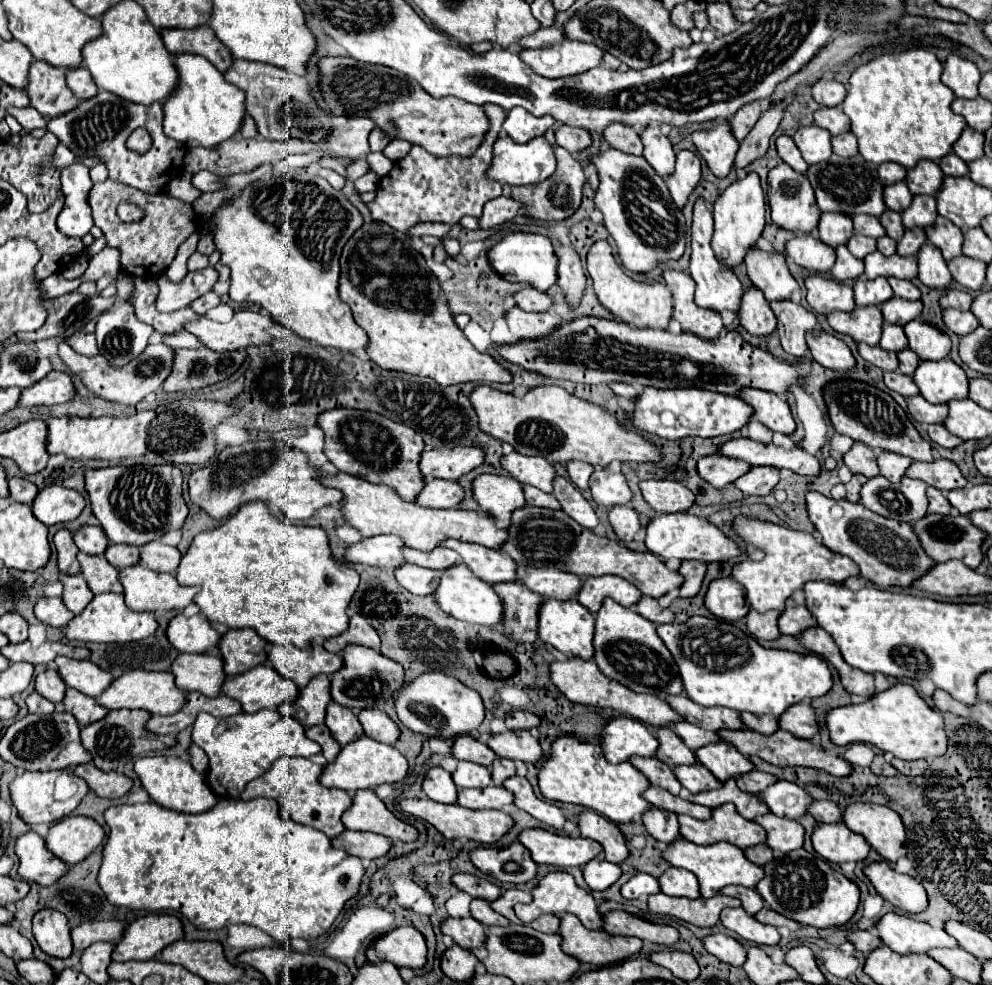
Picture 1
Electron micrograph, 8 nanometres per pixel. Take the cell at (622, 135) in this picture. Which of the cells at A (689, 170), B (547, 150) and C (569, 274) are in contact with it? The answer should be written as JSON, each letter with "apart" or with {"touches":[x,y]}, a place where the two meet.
{"A":"apart","B":"apart","C":"apart"}

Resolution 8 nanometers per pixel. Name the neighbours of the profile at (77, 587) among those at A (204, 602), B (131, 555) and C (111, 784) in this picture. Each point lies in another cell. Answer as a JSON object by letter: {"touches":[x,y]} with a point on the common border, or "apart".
{"A":"apart","B":"apart","C":"apart"}

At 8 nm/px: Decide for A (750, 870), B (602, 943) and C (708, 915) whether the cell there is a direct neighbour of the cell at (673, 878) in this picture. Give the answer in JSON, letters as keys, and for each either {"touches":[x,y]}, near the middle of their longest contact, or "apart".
{"A":{"touches":[693,874]},"B":"apart","C":{"touches":[679,895]}}

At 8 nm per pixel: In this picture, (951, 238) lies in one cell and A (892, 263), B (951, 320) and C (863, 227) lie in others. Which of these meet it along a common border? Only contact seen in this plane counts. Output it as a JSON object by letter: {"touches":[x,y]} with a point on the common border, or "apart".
{"A":"apart","B":"apart","C":"apart"}

